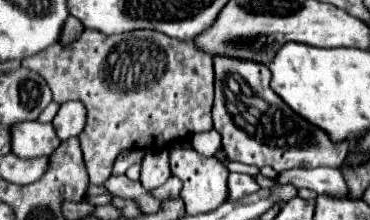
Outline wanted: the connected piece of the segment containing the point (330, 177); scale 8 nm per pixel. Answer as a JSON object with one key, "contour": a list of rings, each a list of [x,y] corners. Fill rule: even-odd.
{"contour":[[[294,168],[284,170],[276,176],[276,182],[280,184],[296,184],[296,188],[310,188],[318,194],[330,194],[330,196],[344,196],[348,192],[346,182],[338,168]]]}

